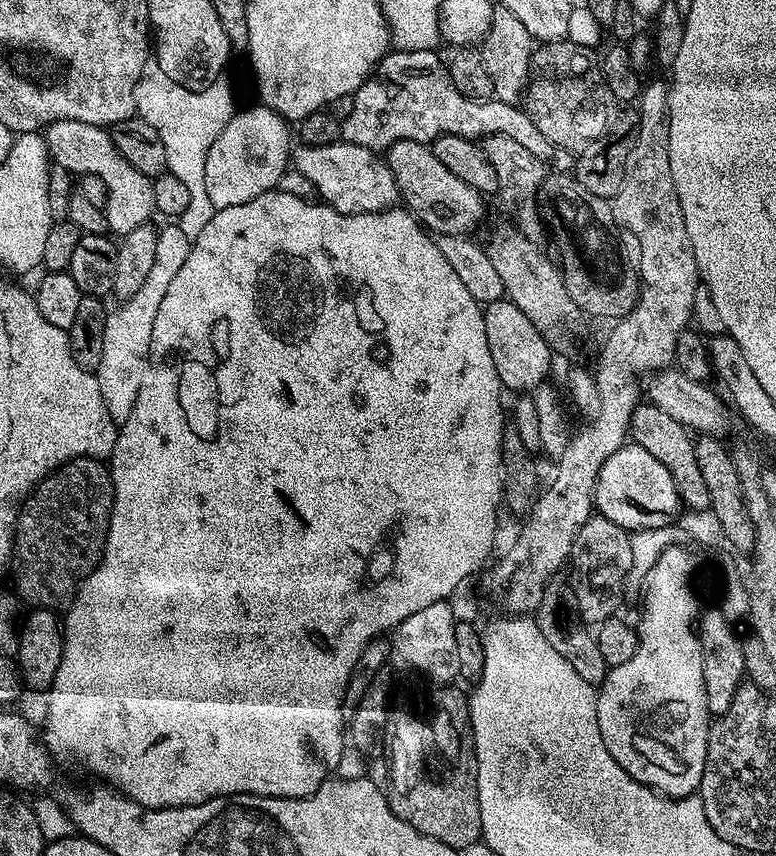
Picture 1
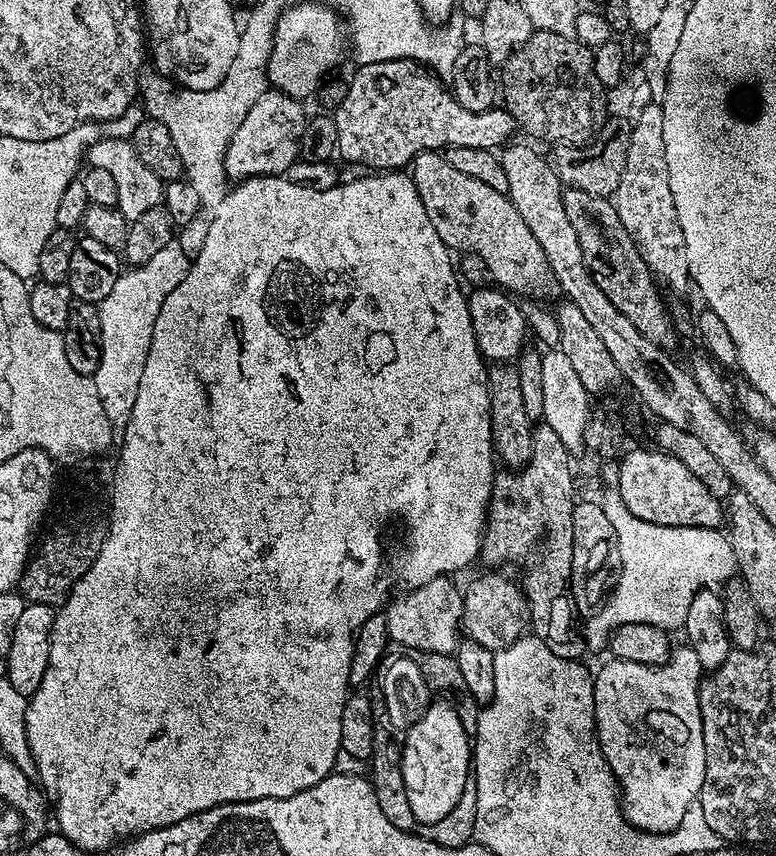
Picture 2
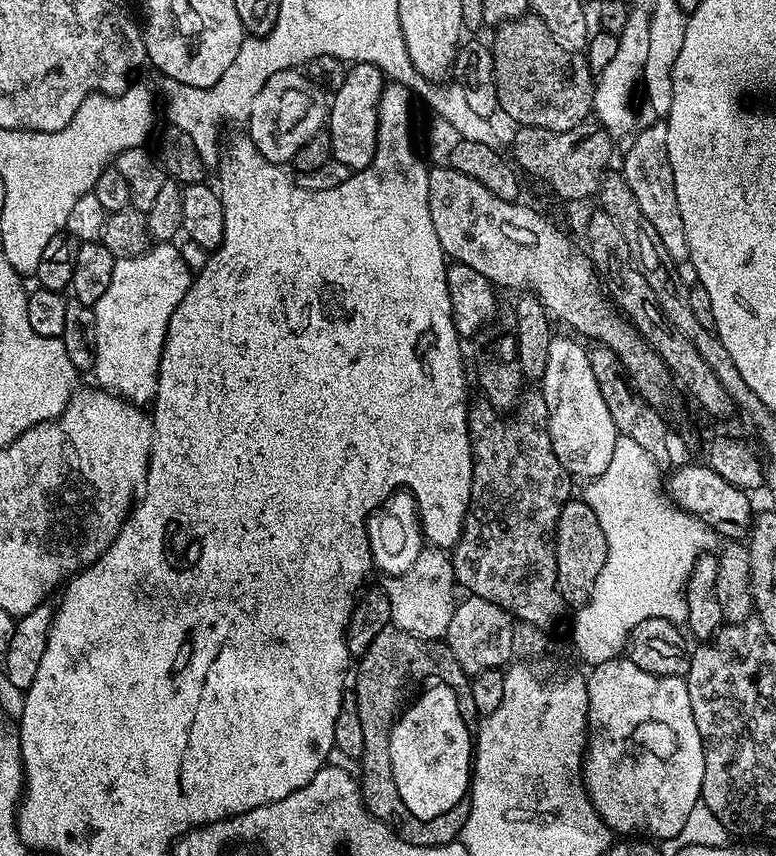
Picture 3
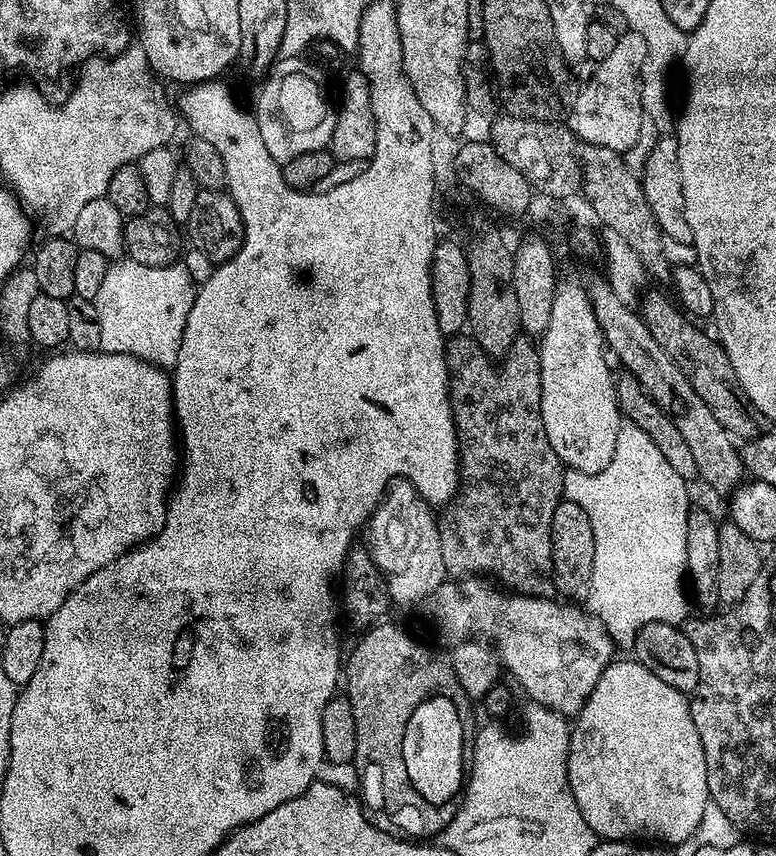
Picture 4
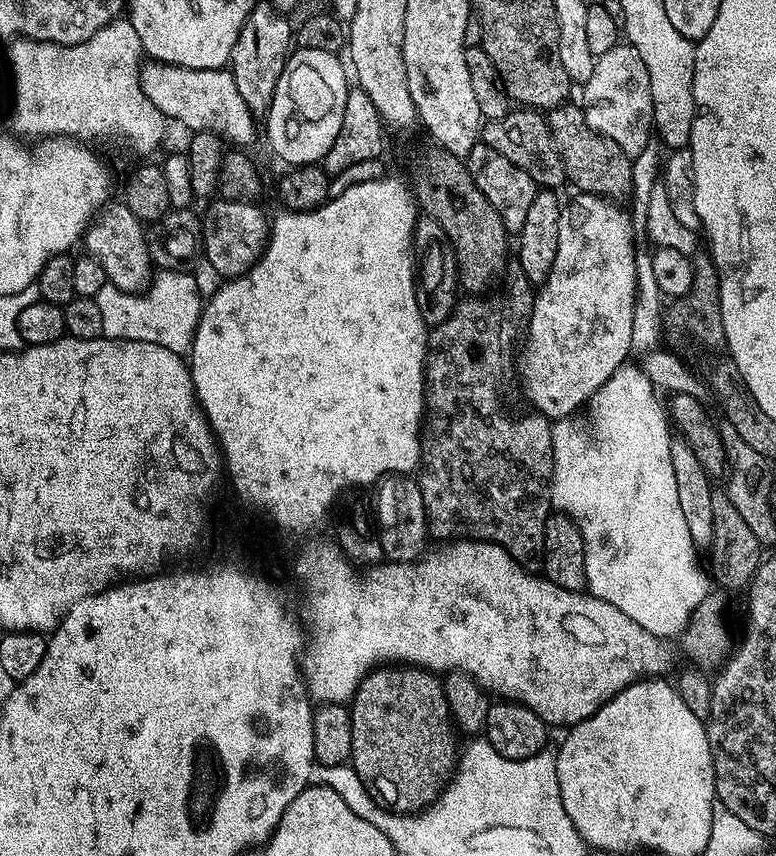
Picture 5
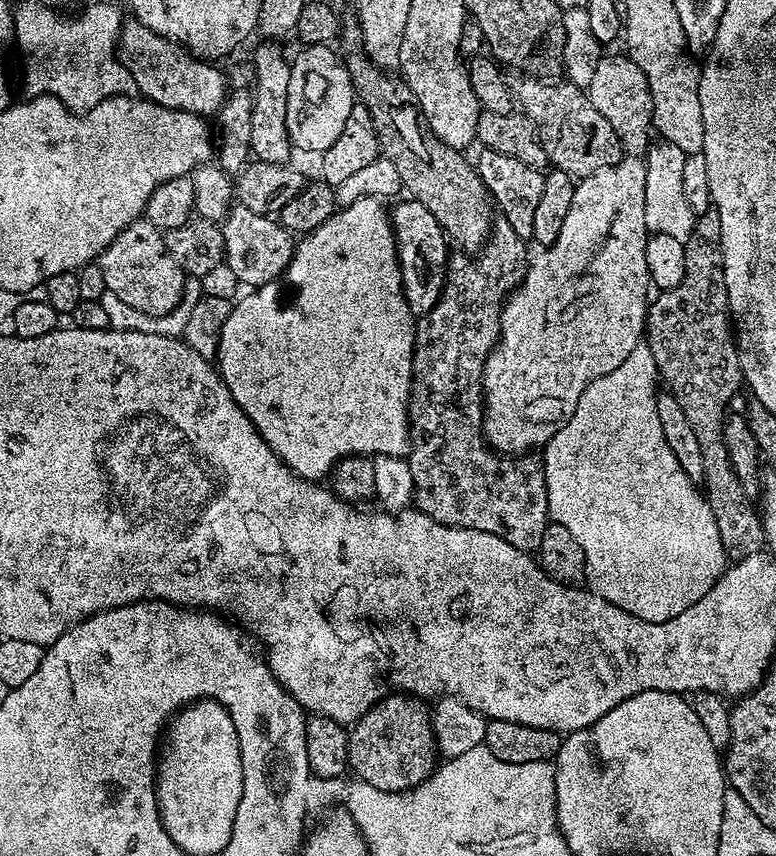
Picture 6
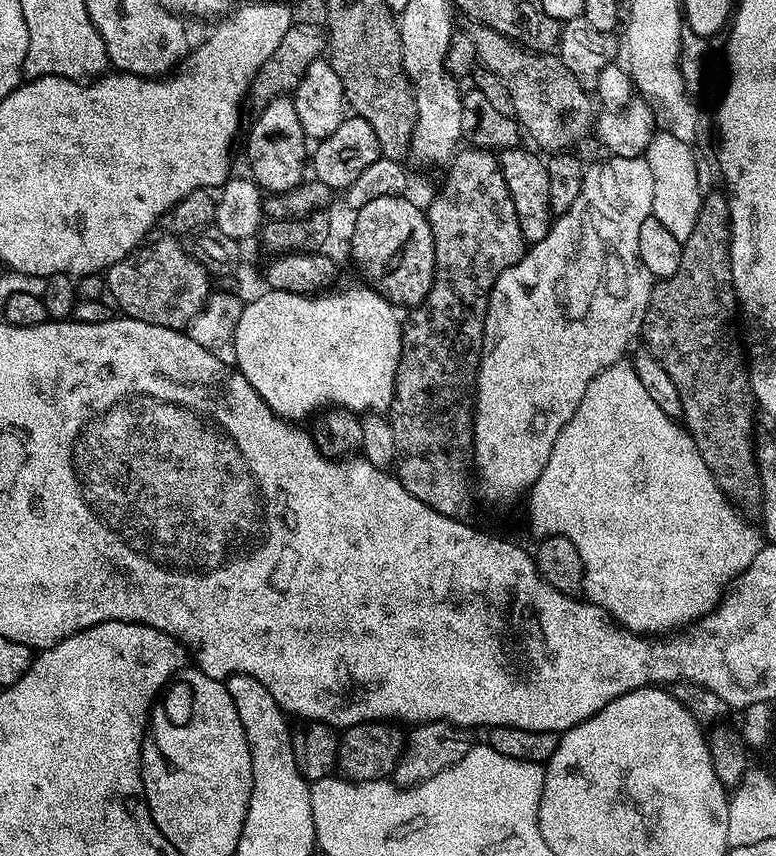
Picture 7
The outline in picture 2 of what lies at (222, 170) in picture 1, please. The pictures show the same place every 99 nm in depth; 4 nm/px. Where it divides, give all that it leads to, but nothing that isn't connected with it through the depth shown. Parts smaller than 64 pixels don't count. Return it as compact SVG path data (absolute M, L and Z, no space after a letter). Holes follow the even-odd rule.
M269 90L250 106L250 114L242 118L242 126L226 150L224 165L226 174L233 181L247 180L250 176L279 176L287 173L288 167L295 164L300 155L300 136L304 133L305 106L299 99L284 92Z

